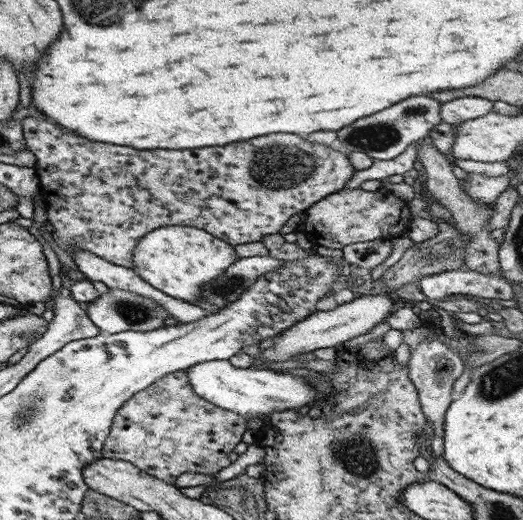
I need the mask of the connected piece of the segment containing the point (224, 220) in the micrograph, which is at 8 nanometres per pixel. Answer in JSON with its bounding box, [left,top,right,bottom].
[20,116,357,270]

